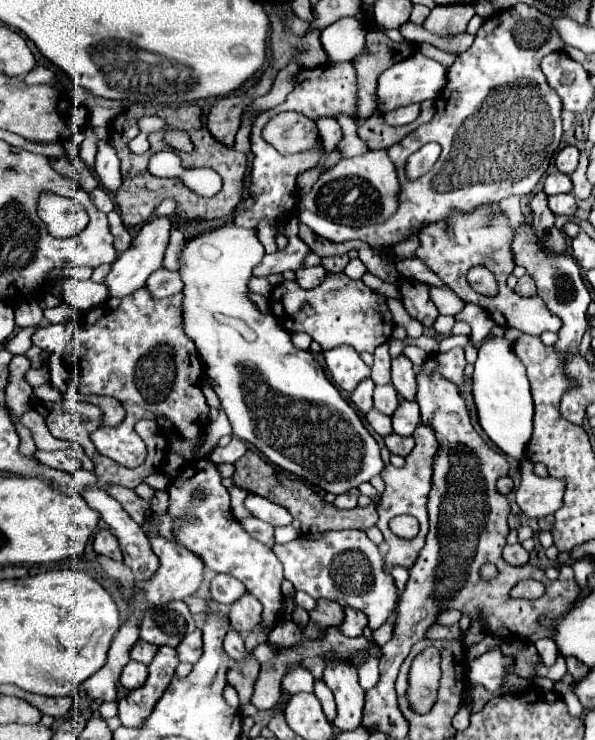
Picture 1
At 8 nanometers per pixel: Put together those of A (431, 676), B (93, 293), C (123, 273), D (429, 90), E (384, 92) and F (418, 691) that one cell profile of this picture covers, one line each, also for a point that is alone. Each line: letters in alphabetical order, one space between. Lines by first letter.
A F
B
C
D E

